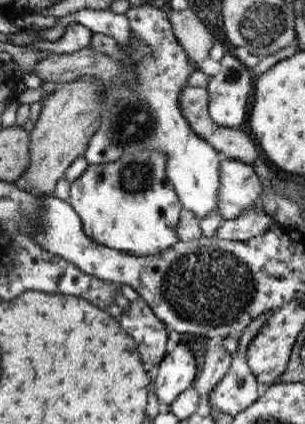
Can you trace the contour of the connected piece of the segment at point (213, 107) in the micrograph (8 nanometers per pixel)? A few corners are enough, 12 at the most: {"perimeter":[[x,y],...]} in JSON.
{"perimeter":[[225,54],[207,85],[214,124],[239,130],[253,80]]}

